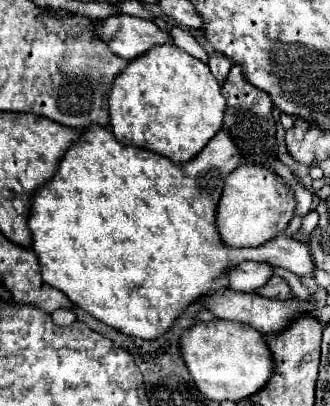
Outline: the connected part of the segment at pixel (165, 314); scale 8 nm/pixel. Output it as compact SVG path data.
M86 126L84 130L80 130L80 136L72 142L72 146L66 150L66 154L62 156L60 164L58 164L58 170L56 174L52 176L52 180L48 180L46 188L40 186L36 190L36 194L32 196L30 200L30 216L28 216L28 228L32 232L32 250L38 258L38 264L40 264L40 272L42 272L42 280L58 290L62 290L74 304L78 304L80 308L84 308L88 314L92 314L94 318L102 320L104 324L120 330L122 334L128 334L128 336L136 336L136 338L146 338L146 340L152 340L152 338L158 338L160 334L164 334L176 316L180 316L180 312L196 302L202 294L208 294L208 292L214 292L214 290L220 290L220 288L226 288L226 274L230 268L234 268L236 264L244 262L244 260L262 260L262 262L268 262L272 266L282 266L290 272L294 272L296 276L314 276L314 262L312 262L312 254L308 250L308 244L306 242L298 242L294 238L284 238L282 234L278 234L276 238L268 240L266 244L258 246L258 248L244 248L244 250L232 250L228 246L224 246L220 242L220 236L216 234L216 226L214 226L214 210L216 210L216 202L220 200L220 194L222 194L222 180L226 174L230 174L234 168L240 166L240 150L236 150L236 146L232 146L232 138L228 138L228 132L226 130L220 130L206 146L200 154L196 154L196 158L192 158L190 162L186 164L174 164L170 162L168 158L156 154L156 152L148 152L144 148L138 148L138 146L126 146L126 144L120 144L116 142L114 134L110 132L110 128L104 128L104 126Z

